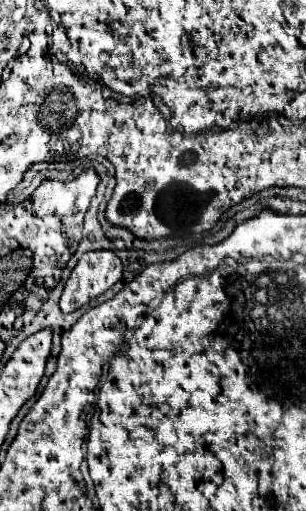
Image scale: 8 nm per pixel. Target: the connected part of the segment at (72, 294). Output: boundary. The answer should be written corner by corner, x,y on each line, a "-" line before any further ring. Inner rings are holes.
87,252
71,270
59,306
63,312
75,312
105,294
117,280
121,280
121,260
115,252

